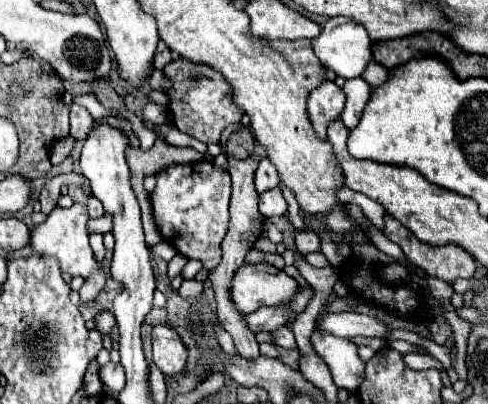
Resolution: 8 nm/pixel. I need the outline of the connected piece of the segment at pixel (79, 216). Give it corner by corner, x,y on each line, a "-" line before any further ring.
72,205
72,209
62,209
54,207
54,211
48,215
48,219
34,227
30,245
34,247
36,253
40,255
52,255
60,261
62,271
74,275
80,275
84,279
84,285
81,288
81,301
91,302
98,297
98,293
106,285
106,271
104,265
94,257
94,251
88,243
88,209
86,205

